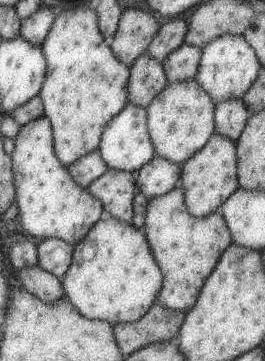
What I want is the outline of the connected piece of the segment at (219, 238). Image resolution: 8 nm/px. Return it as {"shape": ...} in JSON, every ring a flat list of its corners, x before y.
{"shape":[[174,188,149,200,142,230,164,278,156,302,186,313,196,305,205,281,223,251,233,242,226,220,220,210,204,217,194,217,188,211,183,188]]}

